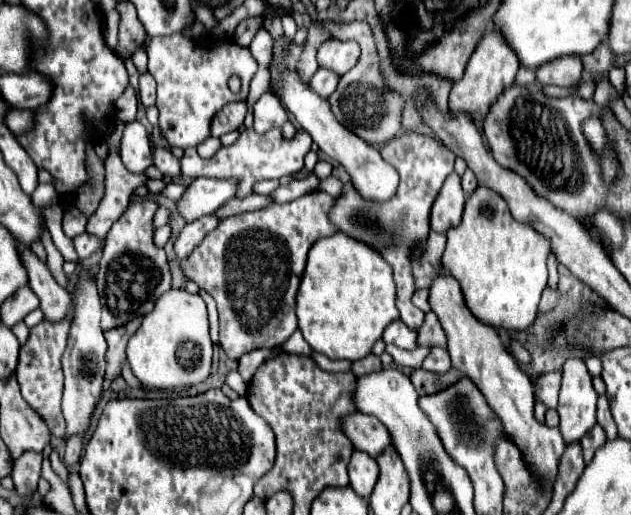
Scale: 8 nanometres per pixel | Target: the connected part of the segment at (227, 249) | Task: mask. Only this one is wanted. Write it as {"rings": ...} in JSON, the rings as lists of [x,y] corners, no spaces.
{"rings":[[[312,191],[290,203],[272,203],[258,211],[226,217],[214,231],[204,237],[194,253],[182,261],[184,275],[206,289],[218,305],[220,345],[224,347],[228,357],[240,359],[240,355],[250,349],[282,345],[298,329],[296,291],[300,287],[300,279],[306,267],[306,255],[316,239],[336,233],[336,225],[328,219],[334,203],[336,199],[332,195],[324,191]]]}

